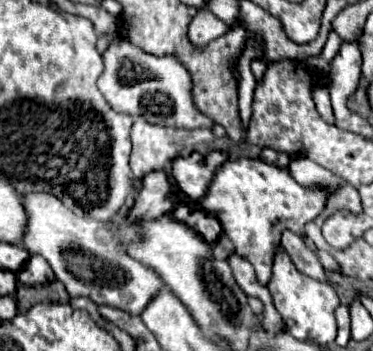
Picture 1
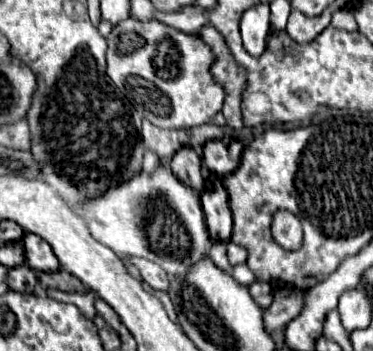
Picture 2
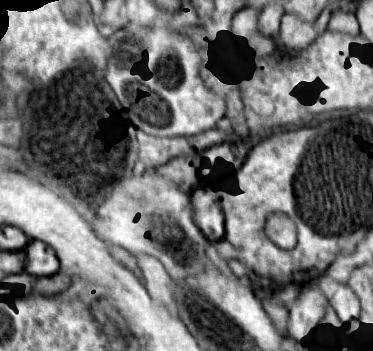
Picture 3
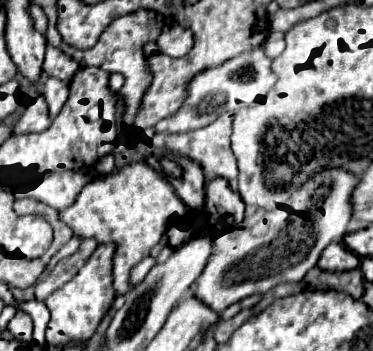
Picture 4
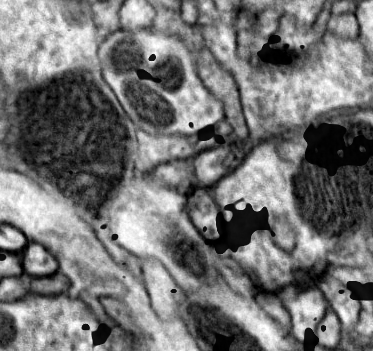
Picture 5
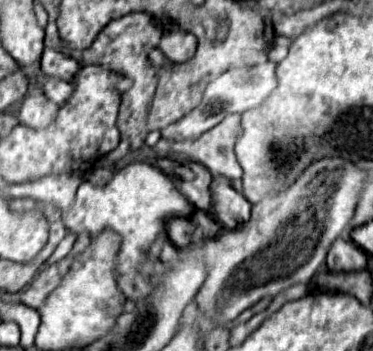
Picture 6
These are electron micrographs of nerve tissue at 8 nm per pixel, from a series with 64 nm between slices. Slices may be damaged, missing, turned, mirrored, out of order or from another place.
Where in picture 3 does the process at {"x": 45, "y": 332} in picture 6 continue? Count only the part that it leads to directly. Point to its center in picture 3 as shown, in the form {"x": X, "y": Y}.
{"x": 310, "y": 309}

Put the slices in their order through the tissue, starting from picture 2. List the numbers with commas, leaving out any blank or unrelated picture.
2, 3, 5, 1, 4, 6

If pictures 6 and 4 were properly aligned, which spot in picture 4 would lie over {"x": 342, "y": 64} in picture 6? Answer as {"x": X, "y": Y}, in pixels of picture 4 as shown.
{"x": 341, "y": 60}

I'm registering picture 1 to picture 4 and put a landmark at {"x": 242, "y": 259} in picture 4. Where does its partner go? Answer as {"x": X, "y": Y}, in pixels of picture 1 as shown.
{"x": 121, "y": 267}

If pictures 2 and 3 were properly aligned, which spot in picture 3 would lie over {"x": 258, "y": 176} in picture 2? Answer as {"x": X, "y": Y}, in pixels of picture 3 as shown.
{"x": 259, "y": 177}

